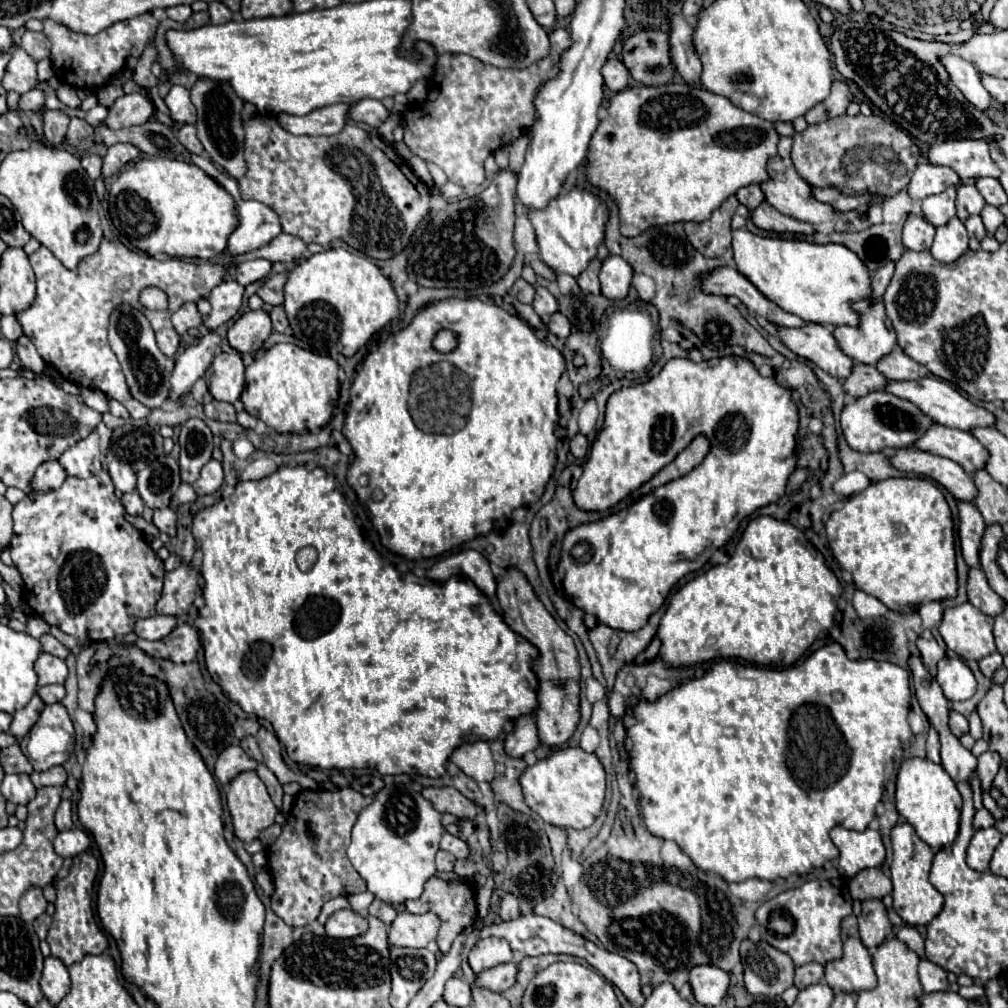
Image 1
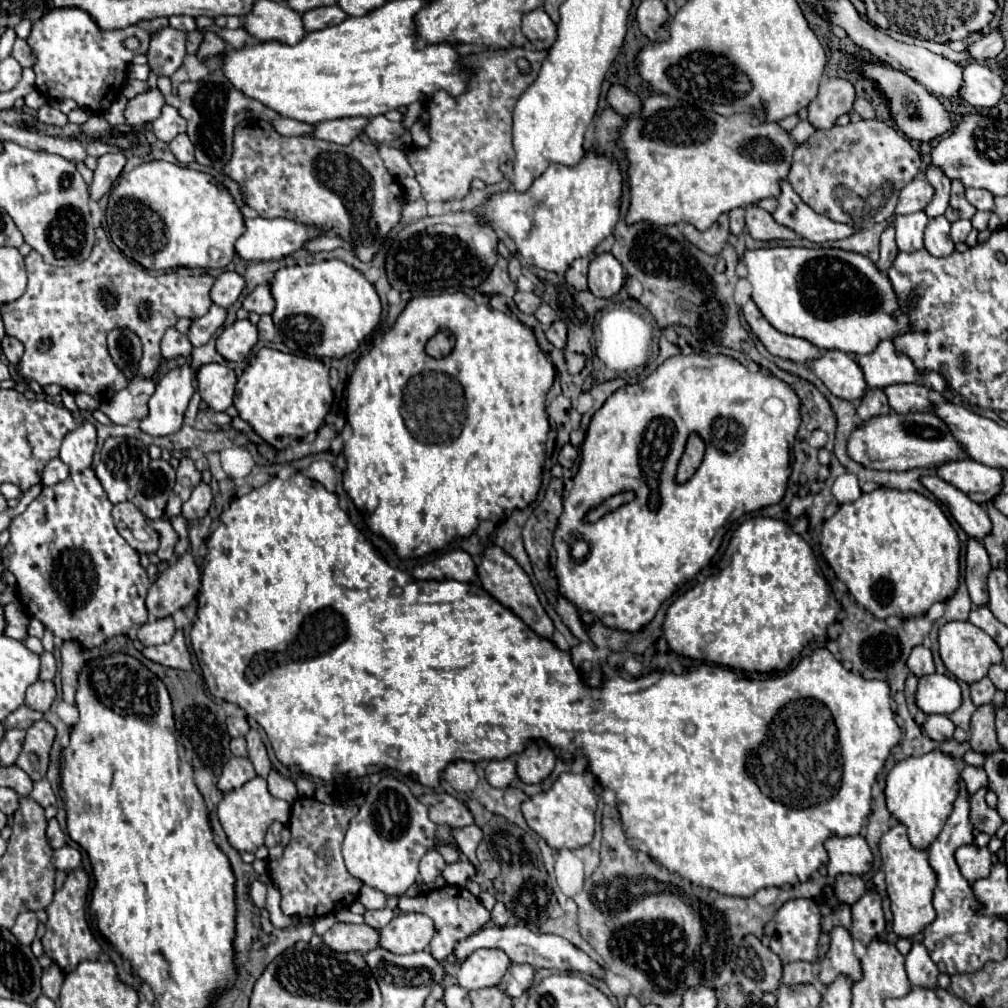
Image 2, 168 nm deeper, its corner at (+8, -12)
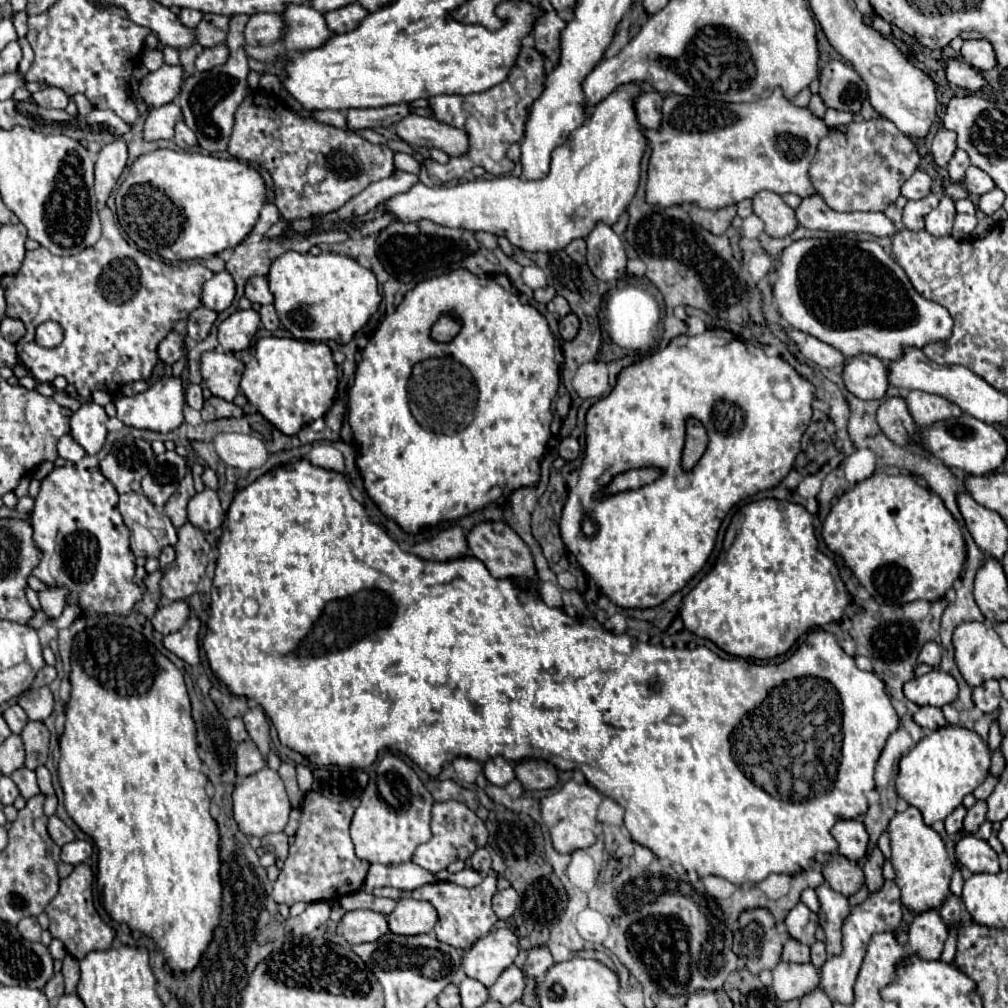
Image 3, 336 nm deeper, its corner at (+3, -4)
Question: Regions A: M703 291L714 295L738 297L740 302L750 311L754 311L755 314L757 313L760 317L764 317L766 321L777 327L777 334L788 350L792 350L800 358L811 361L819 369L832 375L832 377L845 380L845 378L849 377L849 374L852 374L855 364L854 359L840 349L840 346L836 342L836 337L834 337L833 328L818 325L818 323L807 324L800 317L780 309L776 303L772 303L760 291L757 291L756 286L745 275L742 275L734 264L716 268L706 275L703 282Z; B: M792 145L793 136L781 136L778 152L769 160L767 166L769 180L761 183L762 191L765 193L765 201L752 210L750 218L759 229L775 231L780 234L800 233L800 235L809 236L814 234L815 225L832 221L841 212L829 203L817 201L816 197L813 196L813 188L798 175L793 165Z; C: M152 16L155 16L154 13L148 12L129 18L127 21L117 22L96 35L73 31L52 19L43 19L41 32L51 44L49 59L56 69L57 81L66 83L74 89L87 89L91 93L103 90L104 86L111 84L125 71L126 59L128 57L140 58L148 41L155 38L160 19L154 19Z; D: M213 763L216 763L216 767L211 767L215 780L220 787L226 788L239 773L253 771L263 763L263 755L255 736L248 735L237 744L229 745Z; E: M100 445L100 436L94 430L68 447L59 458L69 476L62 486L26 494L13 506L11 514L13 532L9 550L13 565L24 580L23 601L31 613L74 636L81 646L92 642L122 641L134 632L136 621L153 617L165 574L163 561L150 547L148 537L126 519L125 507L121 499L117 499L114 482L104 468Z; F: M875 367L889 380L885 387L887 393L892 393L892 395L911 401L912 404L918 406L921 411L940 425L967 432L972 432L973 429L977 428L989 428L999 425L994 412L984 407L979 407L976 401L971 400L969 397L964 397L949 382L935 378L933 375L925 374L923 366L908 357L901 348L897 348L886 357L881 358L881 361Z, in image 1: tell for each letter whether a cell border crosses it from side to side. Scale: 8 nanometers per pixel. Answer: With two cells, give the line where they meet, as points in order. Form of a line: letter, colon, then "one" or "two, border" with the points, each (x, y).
A: two, border (807, 324), (800, 327), (777, 327)
B: two, border (765, 200), (783, 214), (809, 222), (813, 226)
C: one
D: two, border (239, 743), (239, 746), (258, 763)
E: two, border (103, 466), (98, 472), (85, 478), (69, 476)
F: two, border (925, 374), (918, 379), (889, 380)

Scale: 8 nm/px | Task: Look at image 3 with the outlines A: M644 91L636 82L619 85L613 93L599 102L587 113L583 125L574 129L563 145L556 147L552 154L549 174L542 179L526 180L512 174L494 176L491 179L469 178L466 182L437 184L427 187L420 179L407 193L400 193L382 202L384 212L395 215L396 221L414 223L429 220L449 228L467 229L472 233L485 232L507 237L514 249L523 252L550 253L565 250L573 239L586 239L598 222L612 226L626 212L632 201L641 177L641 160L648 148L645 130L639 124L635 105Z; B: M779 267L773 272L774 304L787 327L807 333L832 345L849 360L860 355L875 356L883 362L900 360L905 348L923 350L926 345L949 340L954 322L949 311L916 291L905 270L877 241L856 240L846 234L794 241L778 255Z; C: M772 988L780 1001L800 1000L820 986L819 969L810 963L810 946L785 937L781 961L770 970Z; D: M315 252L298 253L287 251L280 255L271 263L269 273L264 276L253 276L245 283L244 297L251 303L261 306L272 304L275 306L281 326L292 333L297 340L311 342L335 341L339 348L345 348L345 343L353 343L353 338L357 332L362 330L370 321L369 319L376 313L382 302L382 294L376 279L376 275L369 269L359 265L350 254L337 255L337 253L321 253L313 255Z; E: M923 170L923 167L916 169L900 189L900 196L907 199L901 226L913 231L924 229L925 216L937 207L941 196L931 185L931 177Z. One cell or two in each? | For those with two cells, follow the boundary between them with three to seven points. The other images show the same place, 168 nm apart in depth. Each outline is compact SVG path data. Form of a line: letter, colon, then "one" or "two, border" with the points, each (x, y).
A: one
B: one
C: two, border (781, 960), (795, 962), (809, 962)
D: two, border (266, 275), (268, 286), (273, 296), (273, 303)
E: two, border (933, 189), (921, 198), (907, 200)

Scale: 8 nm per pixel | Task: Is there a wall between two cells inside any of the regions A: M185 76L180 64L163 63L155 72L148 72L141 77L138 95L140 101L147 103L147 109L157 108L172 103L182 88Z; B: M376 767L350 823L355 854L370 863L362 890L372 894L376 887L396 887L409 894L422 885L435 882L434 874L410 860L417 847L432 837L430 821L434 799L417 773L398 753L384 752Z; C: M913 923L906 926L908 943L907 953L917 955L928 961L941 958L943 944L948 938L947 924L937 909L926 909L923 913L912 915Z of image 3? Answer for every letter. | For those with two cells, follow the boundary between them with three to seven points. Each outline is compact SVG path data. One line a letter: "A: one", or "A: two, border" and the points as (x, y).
A: one
B: two, border (409, 861), (390, 864), (372, 862), (370, 864)
C: one

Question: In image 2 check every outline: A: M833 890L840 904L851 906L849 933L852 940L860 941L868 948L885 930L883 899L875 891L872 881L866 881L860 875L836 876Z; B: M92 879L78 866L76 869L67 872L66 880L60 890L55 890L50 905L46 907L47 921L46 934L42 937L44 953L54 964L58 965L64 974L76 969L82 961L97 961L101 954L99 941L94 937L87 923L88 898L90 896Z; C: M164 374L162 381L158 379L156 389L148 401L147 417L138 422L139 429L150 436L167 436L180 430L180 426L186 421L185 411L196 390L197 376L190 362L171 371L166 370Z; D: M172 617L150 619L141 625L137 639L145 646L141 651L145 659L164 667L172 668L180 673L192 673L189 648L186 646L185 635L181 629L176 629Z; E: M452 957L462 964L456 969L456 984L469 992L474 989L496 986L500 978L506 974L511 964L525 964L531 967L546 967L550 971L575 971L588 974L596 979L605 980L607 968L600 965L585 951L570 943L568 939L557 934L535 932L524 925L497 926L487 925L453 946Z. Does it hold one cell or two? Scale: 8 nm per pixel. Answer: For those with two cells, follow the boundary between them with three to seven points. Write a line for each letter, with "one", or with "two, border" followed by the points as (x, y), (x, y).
A: two, border (867, 881), (867, 891), (850, 905)
B: one
C: one
D: two, border (176, 629), (168, 642), (145, 646)
E: two, border (462, 962), (476, 948), (492, 947), (499, 948), (511, 963)

